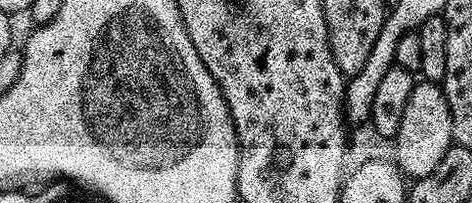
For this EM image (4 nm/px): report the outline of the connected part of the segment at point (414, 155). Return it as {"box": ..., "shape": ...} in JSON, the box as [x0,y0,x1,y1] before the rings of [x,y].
{"box":[395,82,453,180],"shape":[[[417,82],[411,90],[411,98],[407,98],[407,107],[403,109],[403,122],[395,137],[397,156],[395,163],[406,177],[422,180],[431,174],[443,154],[453,144],[451,134],[451,110],[447,106],[444,87],[437,82]]]}

